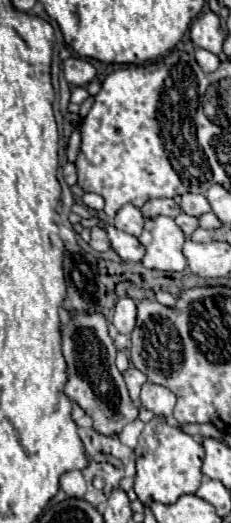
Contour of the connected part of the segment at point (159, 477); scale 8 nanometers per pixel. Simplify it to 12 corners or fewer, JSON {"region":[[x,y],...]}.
{"region":[[164,416],[136,446],[144,506],[174,504],[202,482],[204,448]]}

